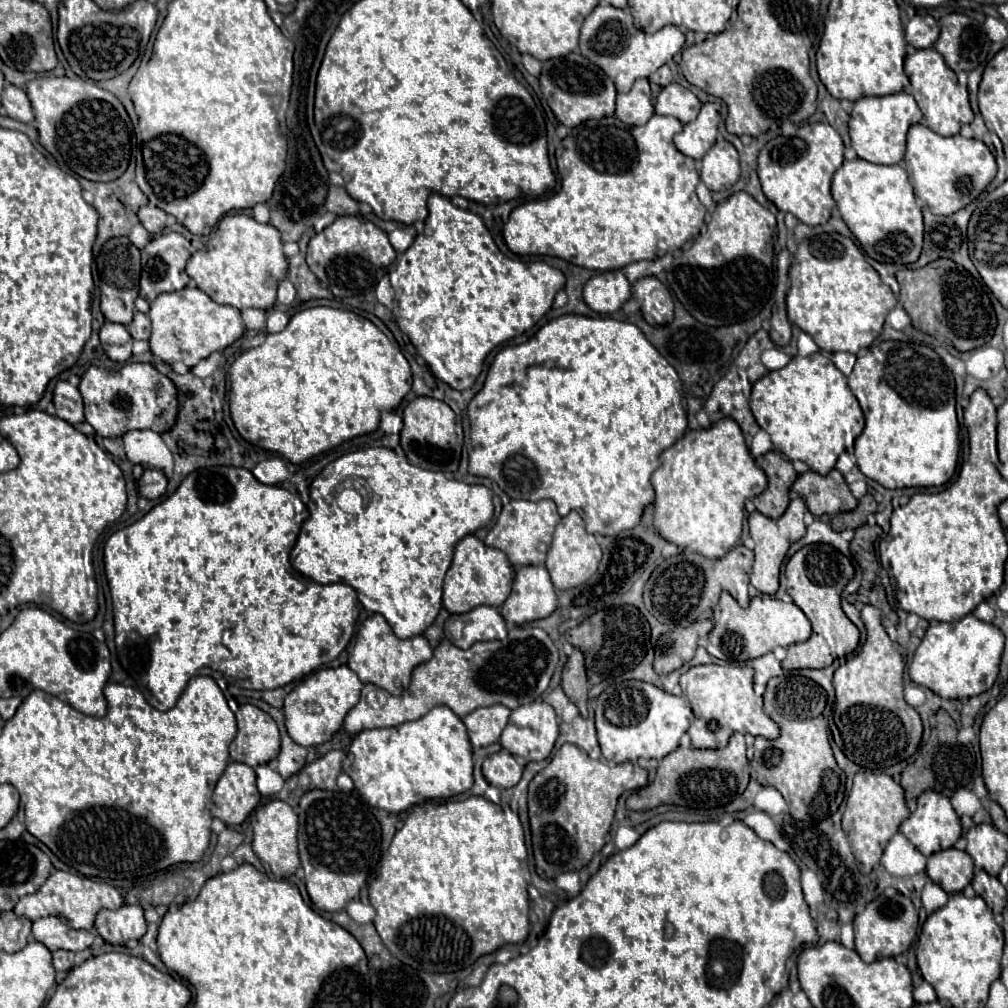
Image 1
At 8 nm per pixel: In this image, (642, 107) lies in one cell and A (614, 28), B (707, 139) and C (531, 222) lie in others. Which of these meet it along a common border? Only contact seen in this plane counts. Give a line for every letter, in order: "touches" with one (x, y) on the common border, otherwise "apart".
A: touches (632, 85)
B: apart
C: touches (631, 124)

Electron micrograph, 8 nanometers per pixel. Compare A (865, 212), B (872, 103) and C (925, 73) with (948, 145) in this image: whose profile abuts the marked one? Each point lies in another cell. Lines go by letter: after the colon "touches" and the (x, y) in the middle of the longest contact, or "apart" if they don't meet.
A: touches (913, 195)
B: touches (906, 135)
C: touches (937, 132)

